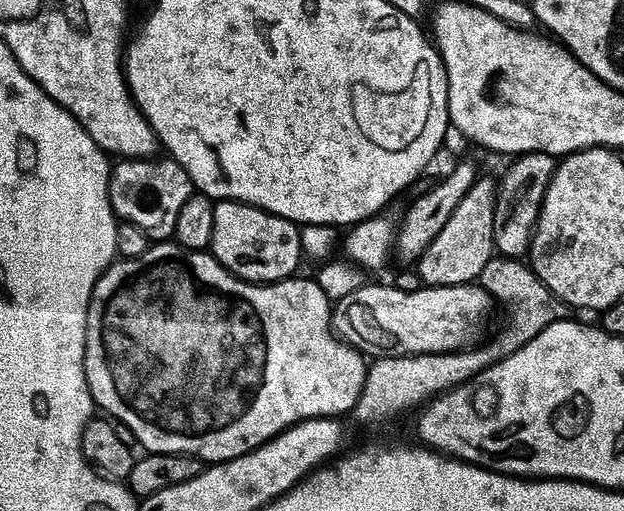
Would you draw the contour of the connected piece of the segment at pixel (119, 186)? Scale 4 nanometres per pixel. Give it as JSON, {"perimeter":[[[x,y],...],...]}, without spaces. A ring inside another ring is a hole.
{"perimeter":[[[171,158],[160,159],[121,159],[113,167],[108,183],[110,206],[117,221],[132,224],[144,232],[152,242],[168,242],[175,237],[178,217],[194,194],[190,174],[182,170],[180,163]]]}

